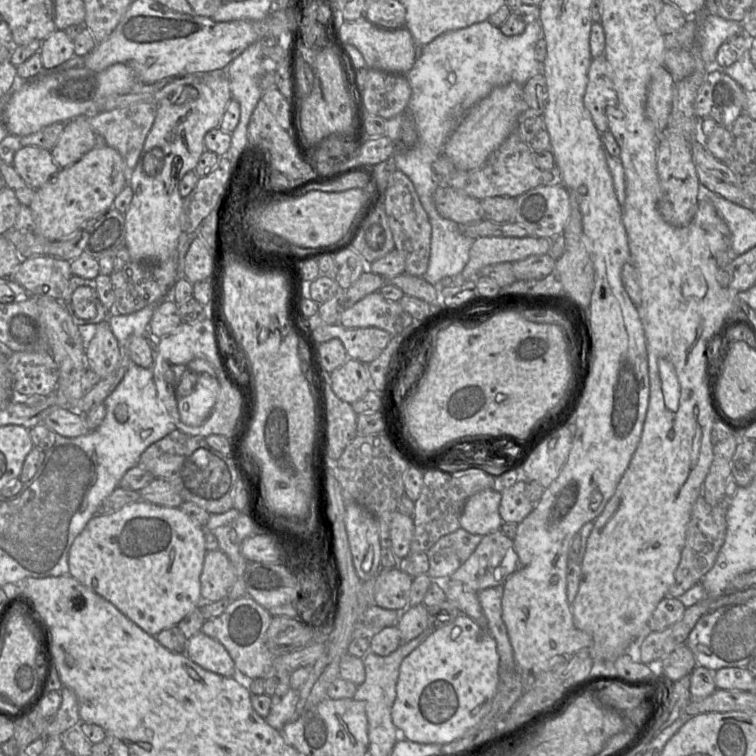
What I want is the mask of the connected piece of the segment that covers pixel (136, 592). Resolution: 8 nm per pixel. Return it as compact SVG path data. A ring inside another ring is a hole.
M145 501L123 506L111 514L96 514L74 539L69 553L69 574L112 603L121 613L151 636L177 624L202 603L200 575L206 555L204 527L178 507Z

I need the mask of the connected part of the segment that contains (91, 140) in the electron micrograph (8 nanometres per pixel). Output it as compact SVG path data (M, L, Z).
M78 117L65 123L61 136L51 150L53 160L60 169L71 166L95 148L95 136L88 117Z

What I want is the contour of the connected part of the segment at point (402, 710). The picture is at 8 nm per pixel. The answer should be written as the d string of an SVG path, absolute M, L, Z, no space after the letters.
M461 614L453 622L433 631L402 660L396 699L391 709L393 724L416 743L443 745L452 742L487 714L497 691L499 673L500 657L495 639L488 629L481 628L472 618Z

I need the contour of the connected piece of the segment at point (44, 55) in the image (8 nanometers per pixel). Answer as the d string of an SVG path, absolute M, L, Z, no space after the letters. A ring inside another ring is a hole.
M56 30L42 42L39 53L44 72L55 71L74 58L74 43L65 31Z

